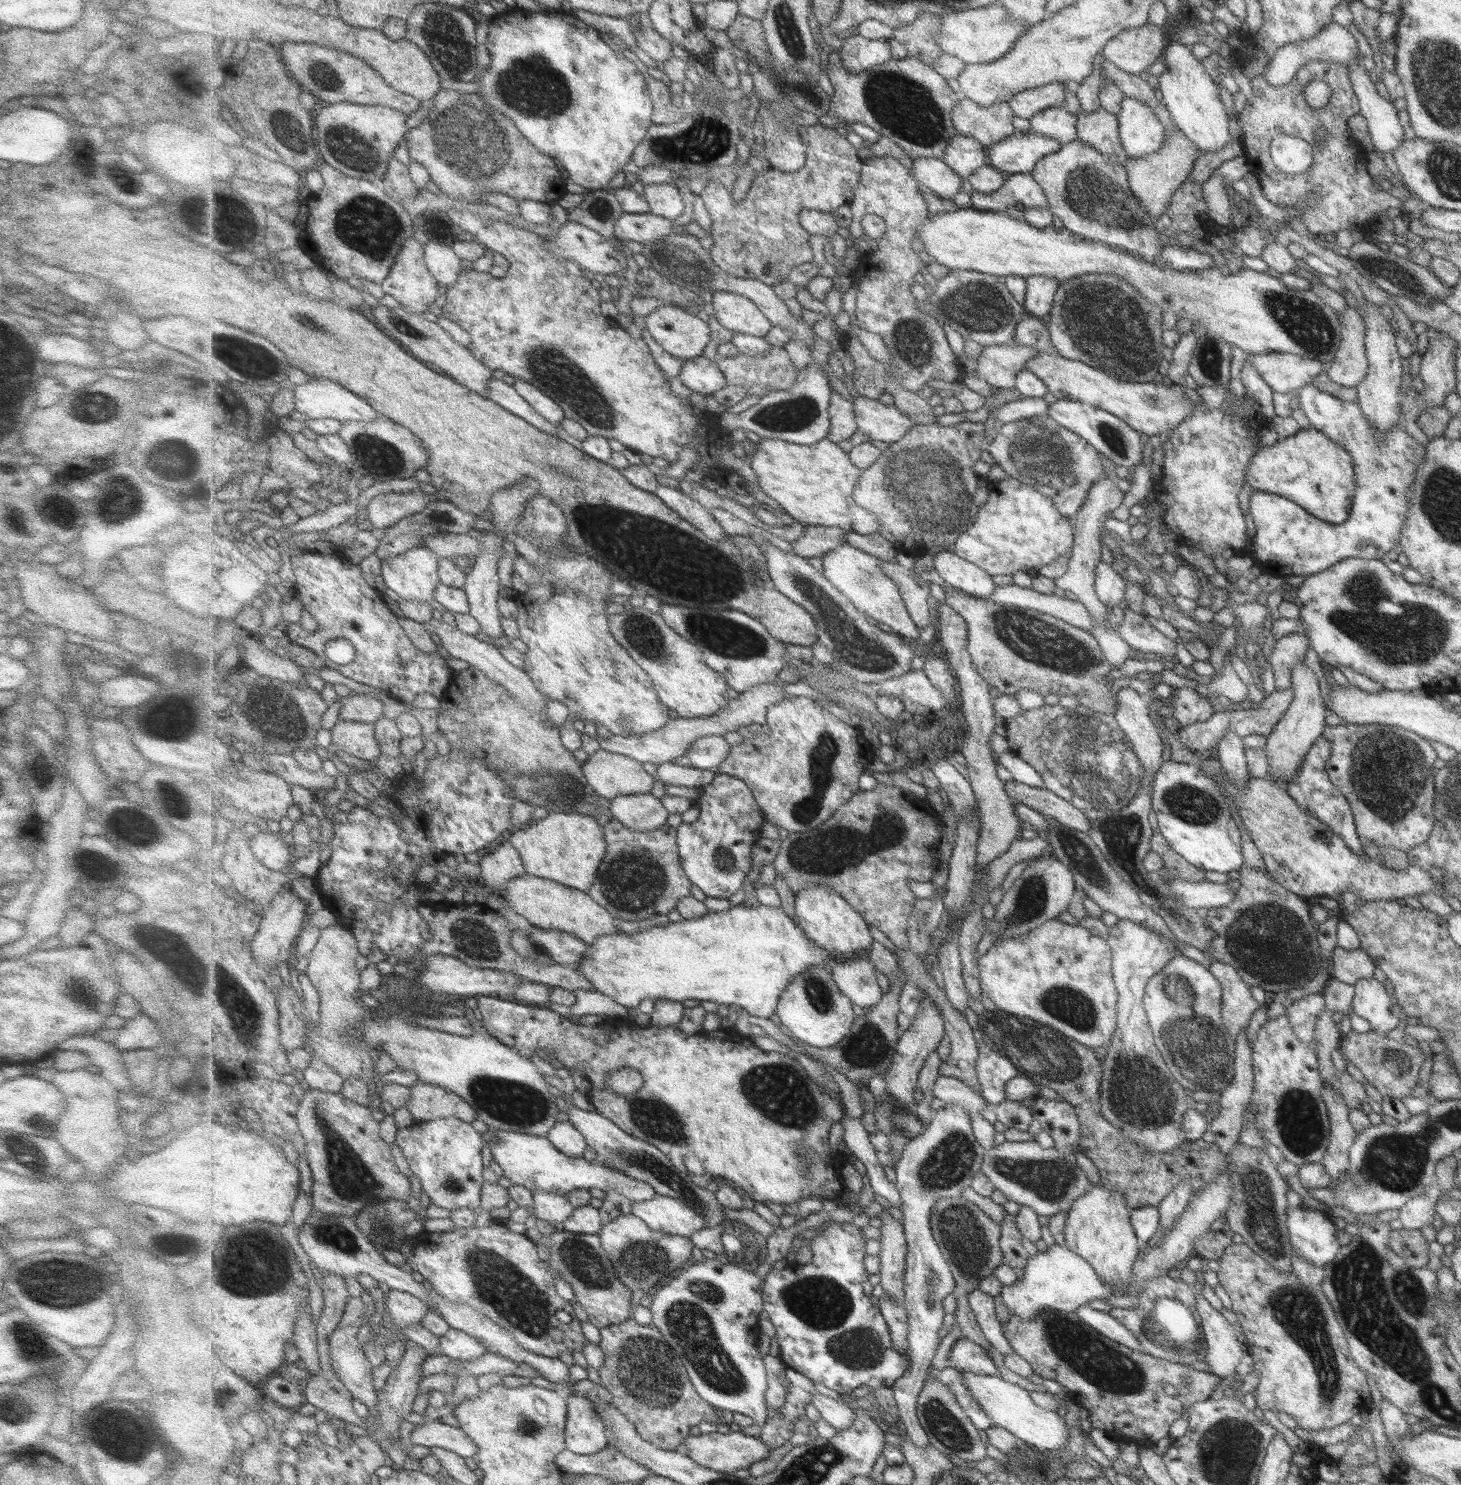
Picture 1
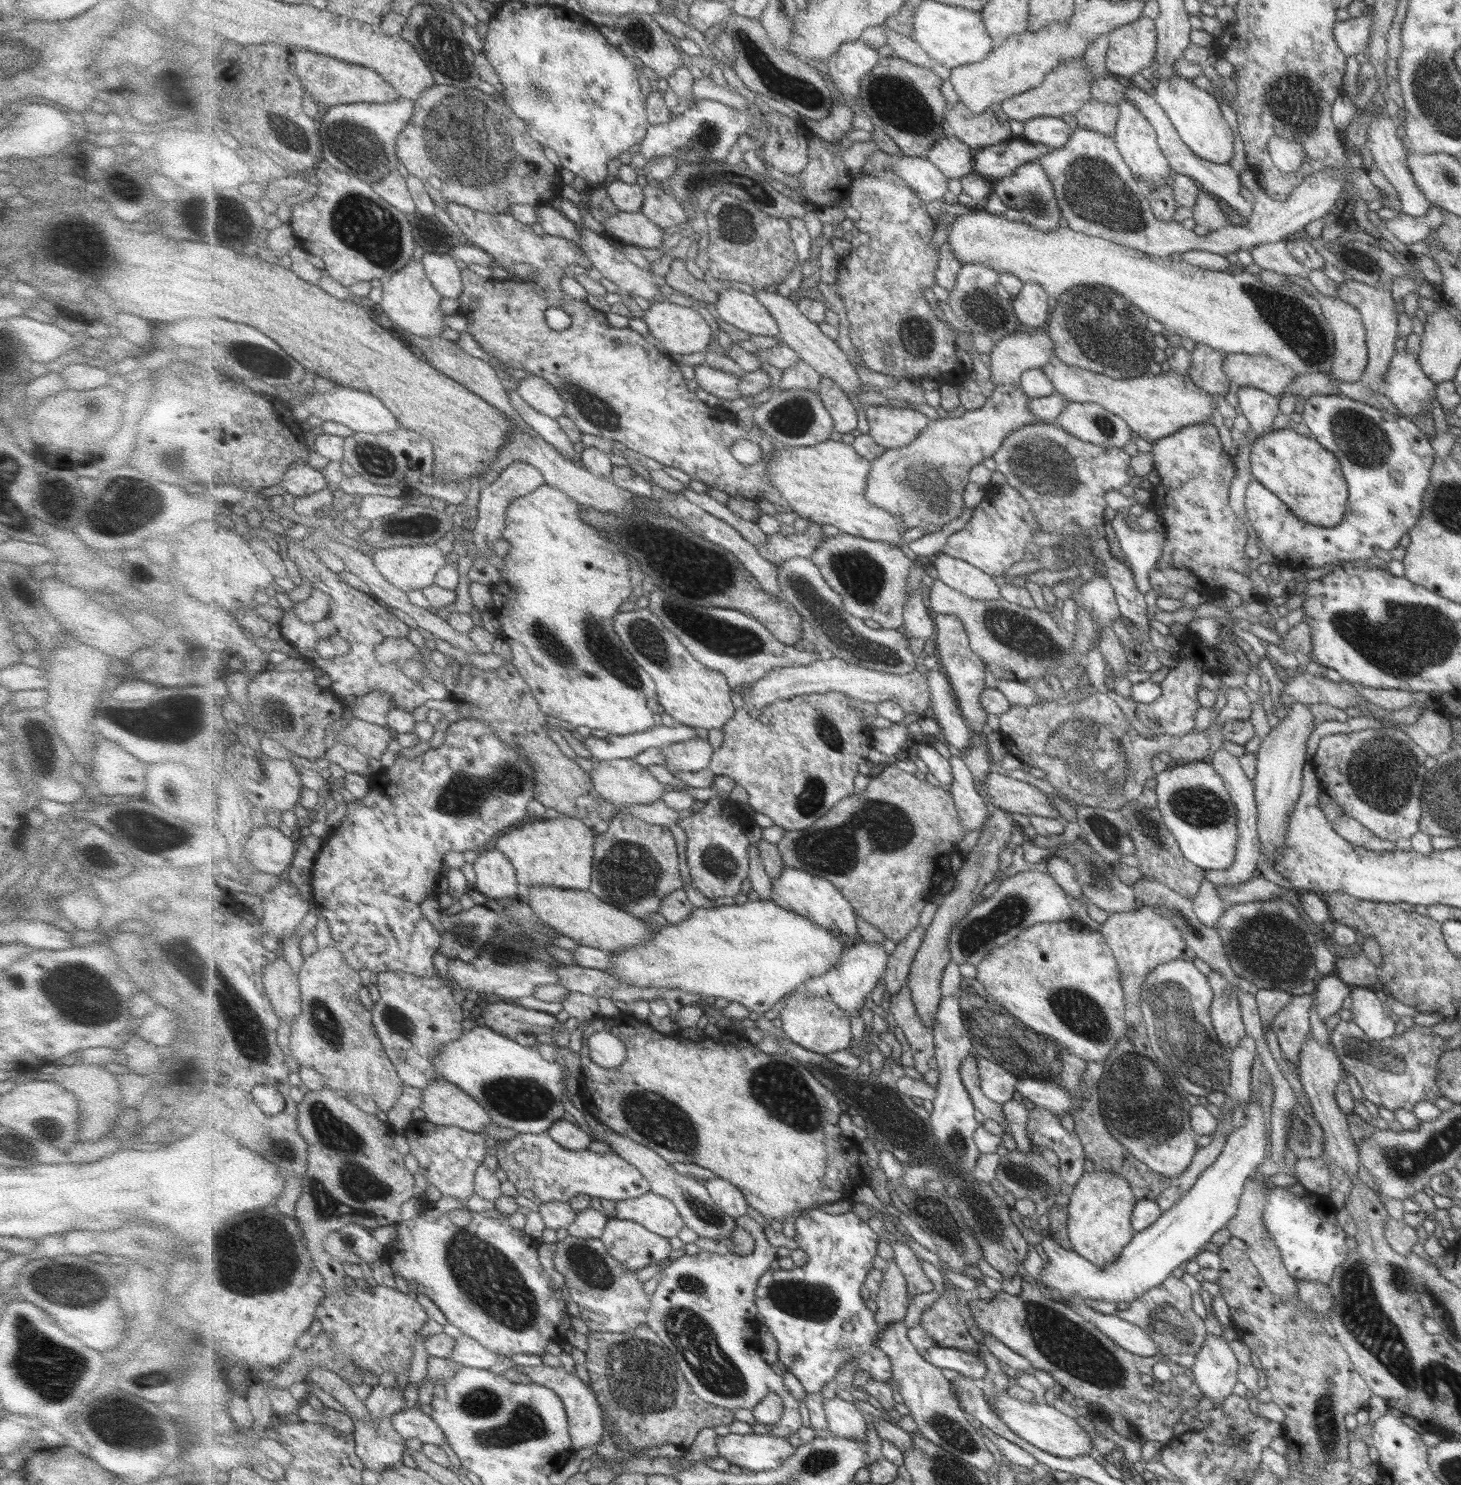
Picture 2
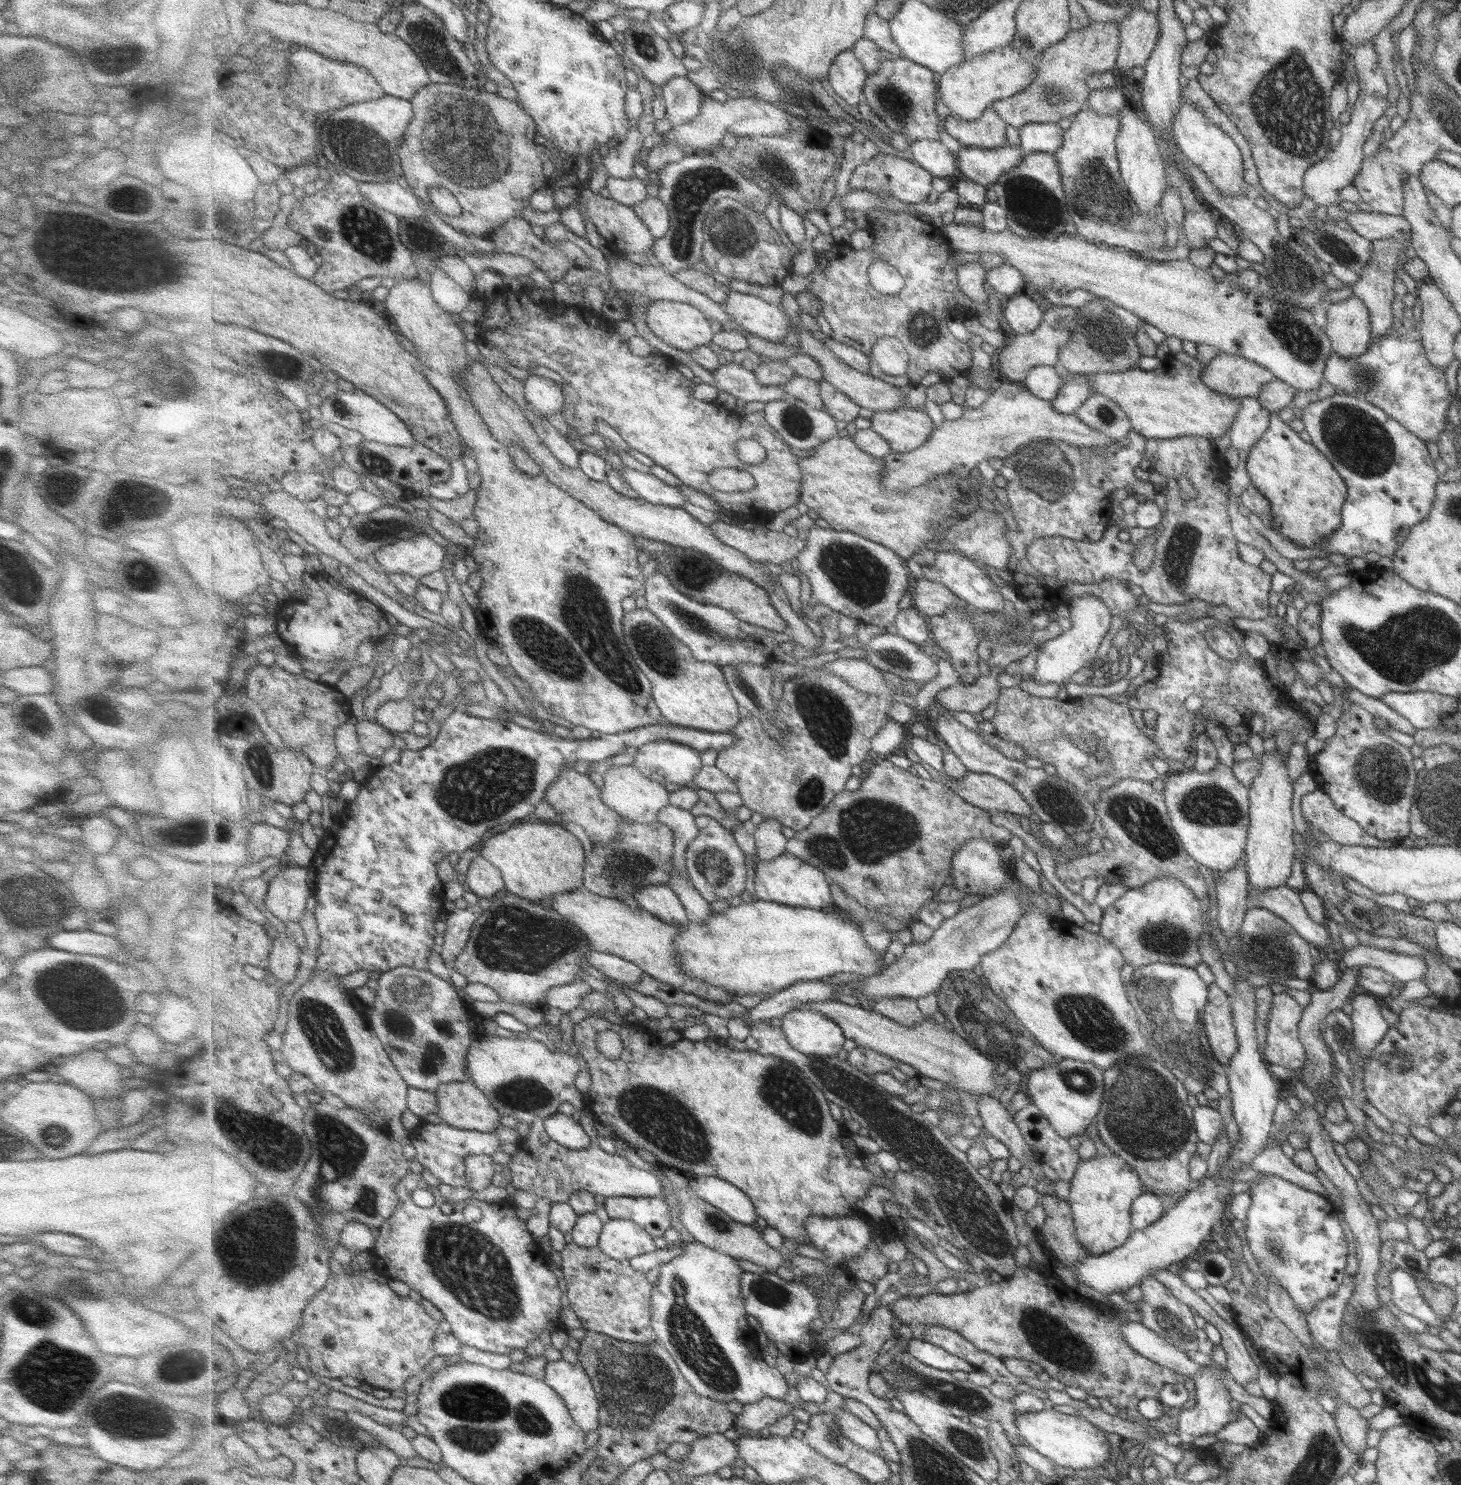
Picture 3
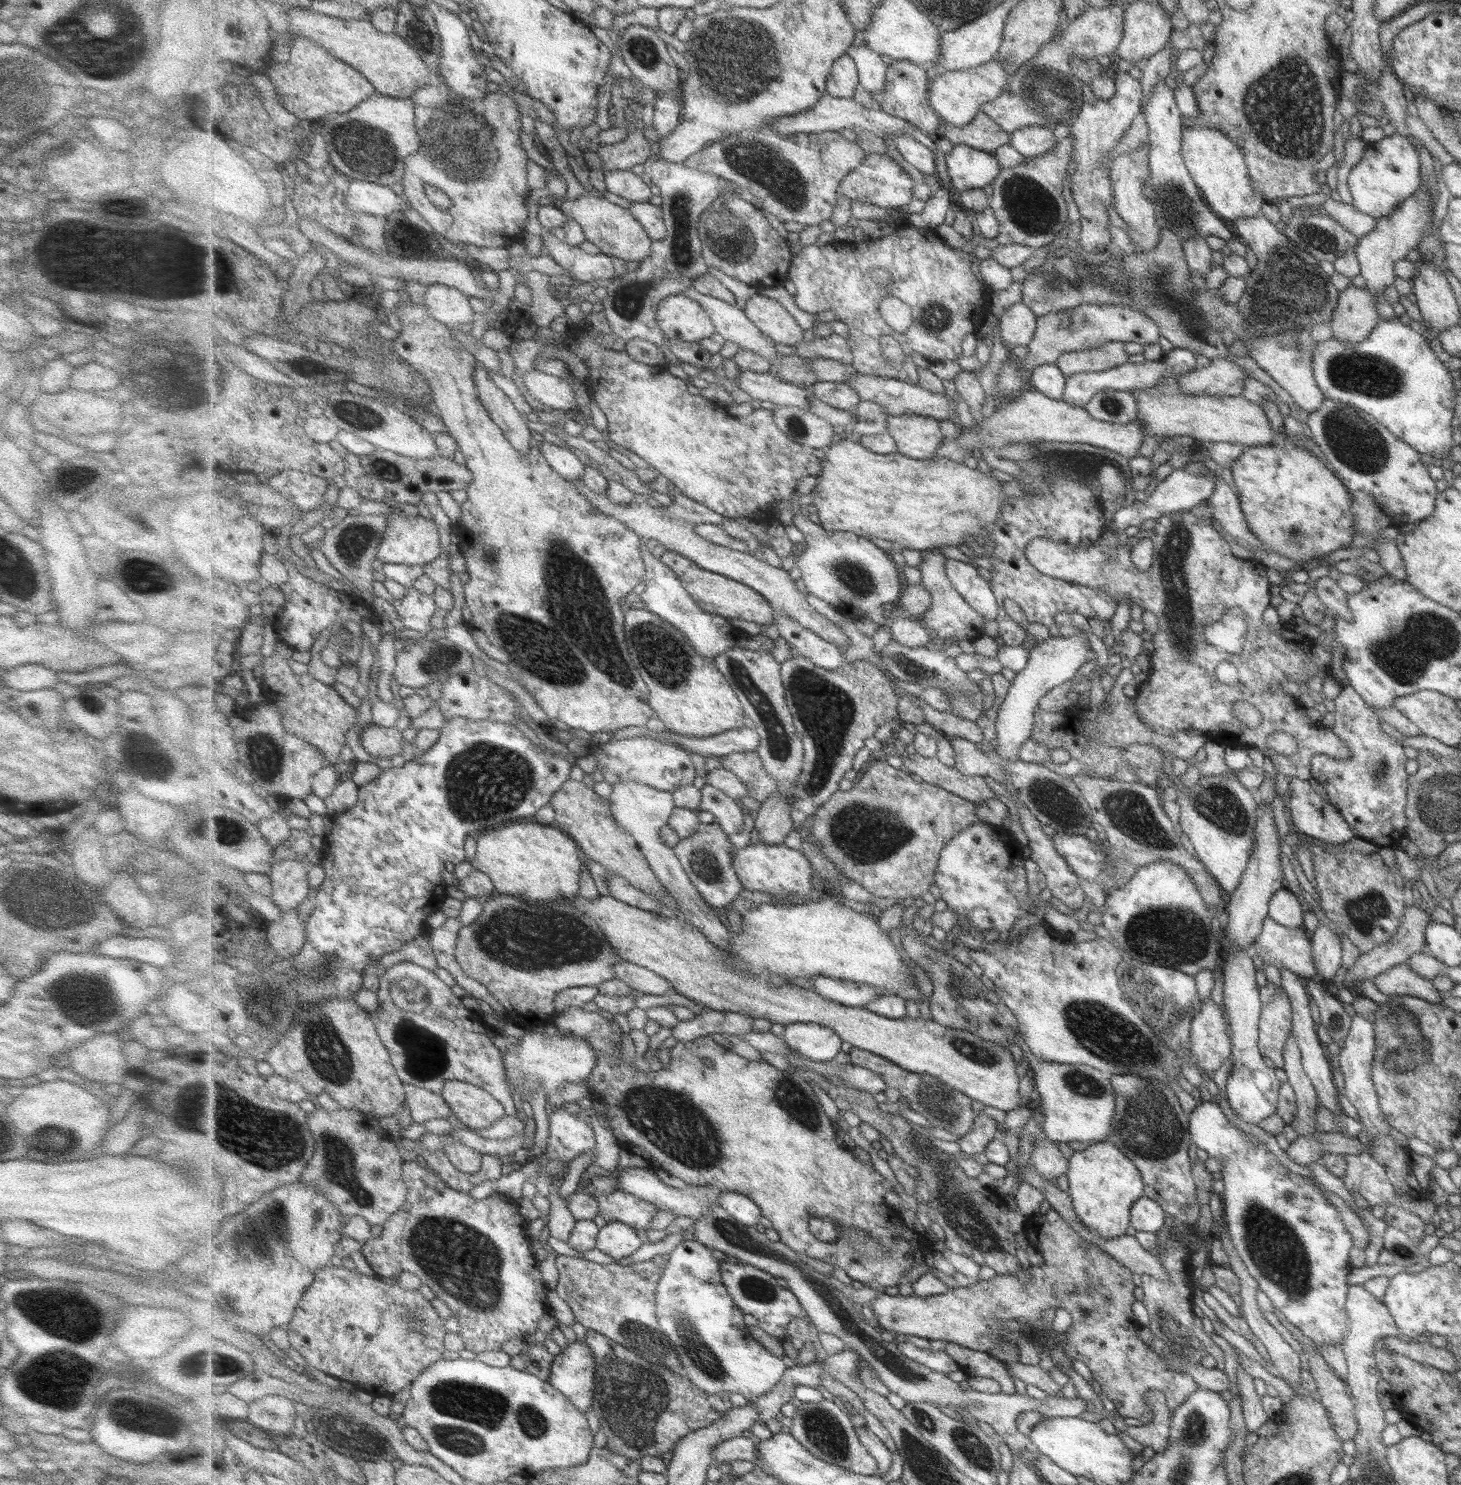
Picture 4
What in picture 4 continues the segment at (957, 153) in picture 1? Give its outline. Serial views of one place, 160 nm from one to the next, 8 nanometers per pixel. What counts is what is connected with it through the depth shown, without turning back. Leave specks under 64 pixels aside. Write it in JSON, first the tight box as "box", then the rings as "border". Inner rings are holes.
{"box":[893,134,936,176],"border":[[[905,134],[893,138],[895,148],[907,163],[913,165],[920,173],[936,176],[935,154],[925,144]]]}

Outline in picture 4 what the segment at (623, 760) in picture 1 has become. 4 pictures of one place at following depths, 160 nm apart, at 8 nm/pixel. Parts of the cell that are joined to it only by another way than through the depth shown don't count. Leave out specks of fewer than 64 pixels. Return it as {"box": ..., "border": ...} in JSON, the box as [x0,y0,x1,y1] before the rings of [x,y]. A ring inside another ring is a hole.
{"box":[609,781,730,950],"border":[[[619,781],[618,784],[613,785],[609,799],[614,818],[629,835],[635,837],[644,857],[649,861],[651,870],[654,870],[654,875],[659,878],[659,883],[667,888],[667,893],[677,899],[679,917],[698,926],[699,930],[715,943],[715,946],[727,950],[730,945],[730,930],[721,922],[714,907],[708,905],[702,894],[697,891],[674,847],[667,846],[667,843],[662,841],[662,828],[669,824],[671,815],[677,808],[674,794],[633,781]]]}

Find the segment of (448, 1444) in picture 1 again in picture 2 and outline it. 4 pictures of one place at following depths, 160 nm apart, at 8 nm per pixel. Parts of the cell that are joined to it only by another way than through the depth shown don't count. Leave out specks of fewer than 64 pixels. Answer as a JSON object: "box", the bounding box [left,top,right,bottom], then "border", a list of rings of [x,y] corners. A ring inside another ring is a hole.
{"box":[392,1407,448,1446],"border":[[[415,1407],[395,1414],[392,1421],[403,1438],[417,1438],[422,1444],[435,1446],[443,1446],[448,1442],[446,1434],[433,1417]]]}

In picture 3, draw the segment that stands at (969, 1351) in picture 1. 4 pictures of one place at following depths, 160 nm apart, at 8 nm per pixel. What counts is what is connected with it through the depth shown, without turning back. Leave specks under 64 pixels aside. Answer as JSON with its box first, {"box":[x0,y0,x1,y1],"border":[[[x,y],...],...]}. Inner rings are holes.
{"box":[904,1339,975,1373],"border":[[[910,1339],[904,1344],[904,1350],[921,1363],[937,1370],[953,1372],[963,1371],[964,1373],[974,1372],[975,1368],[969,1362],[965,1362],[958,1355],[951,1354],[943,1347],[935,1346],[924,1339]]]}

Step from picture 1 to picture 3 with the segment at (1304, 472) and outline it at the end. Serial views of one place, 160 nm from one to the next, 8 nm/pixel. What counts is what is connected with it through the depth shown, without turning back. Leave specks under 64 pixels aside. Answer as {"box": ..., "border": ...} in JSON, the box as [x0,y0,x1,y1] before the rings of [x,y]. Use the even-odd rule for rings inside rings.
{"box":[1243,414,1346,548],"border":[[[1276,414],[1269,416],[1267,428],[1247,450],[1243,464],[1249,482],[1267,499],[1272,512],[1272,525],[1275,532],[1305,548],[1317,548],[1318,544],[1329,537],[1340,523],[1340,508],[1346,497],[1346,486],[1337,471],[1331,466],[1324,454],[1311,443],[1303,441],[1287,422],[1281,421]]]}

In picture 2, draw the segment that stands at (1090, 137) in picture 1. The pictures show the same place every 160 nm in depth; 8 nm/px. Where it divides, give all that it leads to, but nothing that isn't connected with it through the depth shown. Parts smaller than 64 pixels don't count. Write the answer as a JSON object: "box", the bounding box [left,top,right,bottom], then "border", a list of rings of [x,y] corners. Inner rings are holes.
{"box":[1074,100,1118,136],"border":[[[1089,100],[1074,115],[1077,127],[1095,131],[1101,135],[1114,136],[1115,122],[1118,120],[1116,104]]]}

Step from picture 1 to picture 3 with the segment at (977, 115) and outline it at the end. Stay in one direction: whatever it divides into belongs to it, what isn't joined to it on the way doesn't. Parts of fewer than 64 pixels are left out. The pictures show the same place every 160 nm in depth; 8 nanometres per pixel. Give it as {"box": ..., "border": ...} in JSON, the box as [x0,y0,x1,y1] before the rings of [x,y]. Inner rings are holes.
{"box":[944,107,1010,149],"border":[[[993,107],[985,110],[982,117],[975,121],[949,116],[944,128],[953,139],[958,141],[961,148],[997,149],[1008,145],[1010,129]]]}

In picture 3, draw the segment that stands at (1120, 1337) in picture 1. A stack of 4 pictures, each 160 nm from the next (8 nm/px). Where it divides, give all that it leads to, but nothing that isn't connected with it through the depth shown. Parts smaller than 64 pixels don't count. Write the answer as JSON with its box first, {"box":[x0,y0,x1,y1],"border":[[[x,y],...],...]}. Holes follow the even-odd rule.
{"box":[1121,1321,1201,1378],"border":[[[1127,1321],[1121,1328],[1121,1333],[1127,1343],[1137,1354],[1143,1355],[1150,1362],[1166,1367],[1177,1374],[1192,1378],[1201,1374],[1201,1366],[1194,1364],[1185,1355],[1180,1345],[1169,1344],[1158,1334],[1147,1330],[1140,1322]]]}

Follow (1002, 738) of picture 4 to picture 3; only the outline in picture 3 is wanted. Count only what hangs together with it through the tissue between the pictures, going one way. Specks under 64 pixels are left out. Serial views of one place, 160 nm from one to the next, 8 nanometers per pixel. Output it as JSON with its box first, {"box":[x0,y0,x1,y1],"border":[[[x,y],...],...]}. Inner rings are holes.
{"box":[1030,596,1111,686],"border":[[[1083,596],[1083,598],[1075,598],[1068,605],[1068,609],[1070,610],[1069,619],[1072,622],[1071,628],[1056,638],[1044,642],[1038,648],[1035,670],[1030,678],[1037,684],[1056,683],[1062,686],[1063,680],[1071,681],[1073,674],[1079,672],[1081,668],[1097,666],[1099,663],[1097,652],[1101,648],[1101,642],[1107,638],[1111,620],[1107,604],[1095,596]]]}

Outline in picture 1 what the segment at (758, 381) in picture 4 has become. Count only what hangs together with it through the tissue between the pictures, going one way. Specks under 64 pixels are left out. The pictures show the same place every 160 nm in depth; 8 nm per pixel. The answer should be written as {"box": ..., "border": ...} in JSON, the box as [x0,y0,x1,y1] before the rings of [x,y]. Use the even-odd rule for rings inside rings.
{"box":[678,356,728,396],"border":[[[703,356],[682,362],[678,377],[688,389],[703,396],[712,395],[728,385],[718,362]]]}

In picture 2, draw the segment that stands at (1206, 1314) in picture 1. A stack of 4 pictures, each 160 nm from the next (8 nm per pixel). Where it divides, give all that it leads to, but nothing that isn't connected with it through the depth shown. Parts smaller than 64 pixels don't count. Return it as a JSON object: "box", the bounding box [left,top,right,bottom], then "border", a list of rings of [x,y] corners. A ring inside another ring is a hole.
{"box":[1189,1334,1237,1406],"border":[[[1207,1334],[1189,1369],[1192,1383],[1198,1386],[1203,1397],[1213,1401],[1214,1406],[1222,1401],[1236,1383],[1237,1360],[1227,1341]]]}

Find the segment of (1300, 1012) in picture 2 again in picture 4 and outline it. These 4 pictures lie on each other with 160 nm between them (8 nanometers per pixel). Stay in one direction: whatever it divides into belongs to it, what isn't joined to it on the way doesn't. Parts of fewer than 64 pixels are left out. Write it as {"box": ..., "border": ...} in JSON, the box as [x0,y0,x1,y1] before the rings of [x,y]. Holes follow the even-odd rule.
{"box":[1257,982,1290,1067],"border":[[[1271,982],[1258,987],[1258,993],[1260,1015],[1257,1027],[1257,1048],[1262,1056],[1273,1062],[1273,1066],[1281,1067],[1282,1050],[1287,1037],[1290,1036],[1290,1002],[1279,985]]]}

